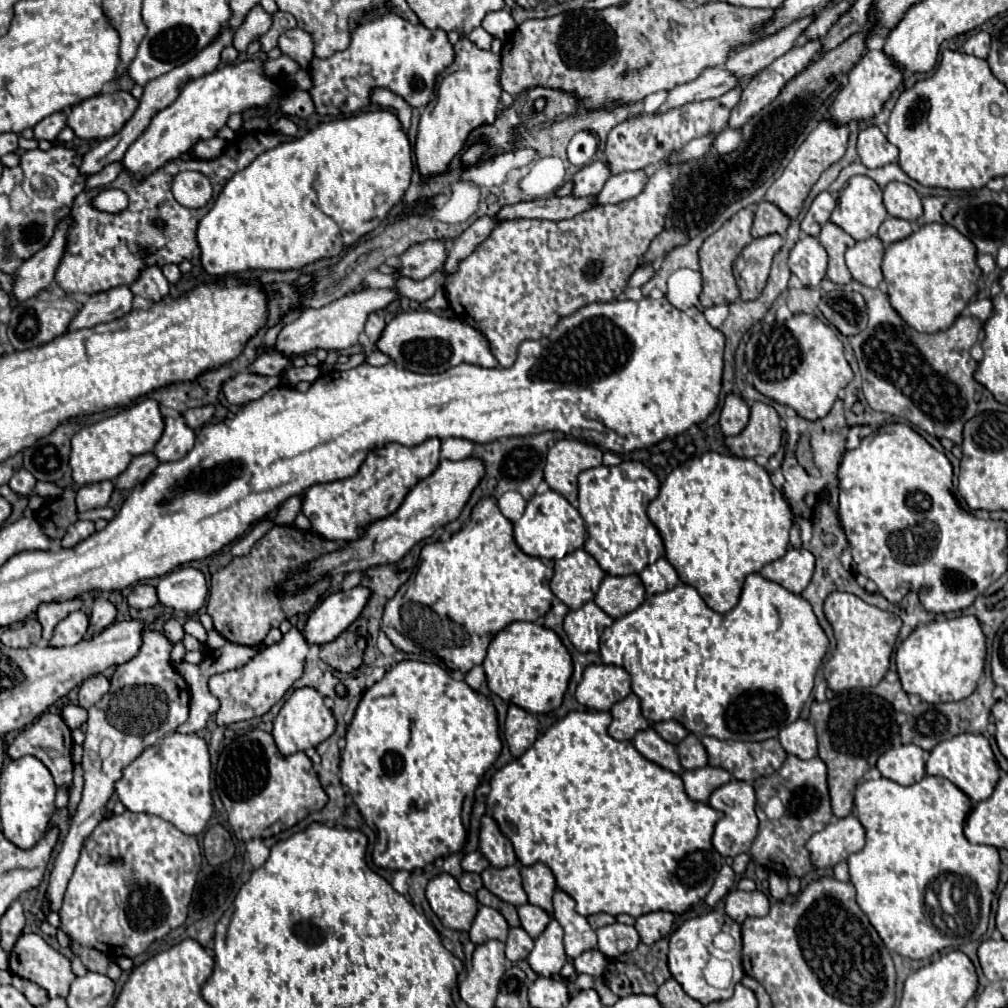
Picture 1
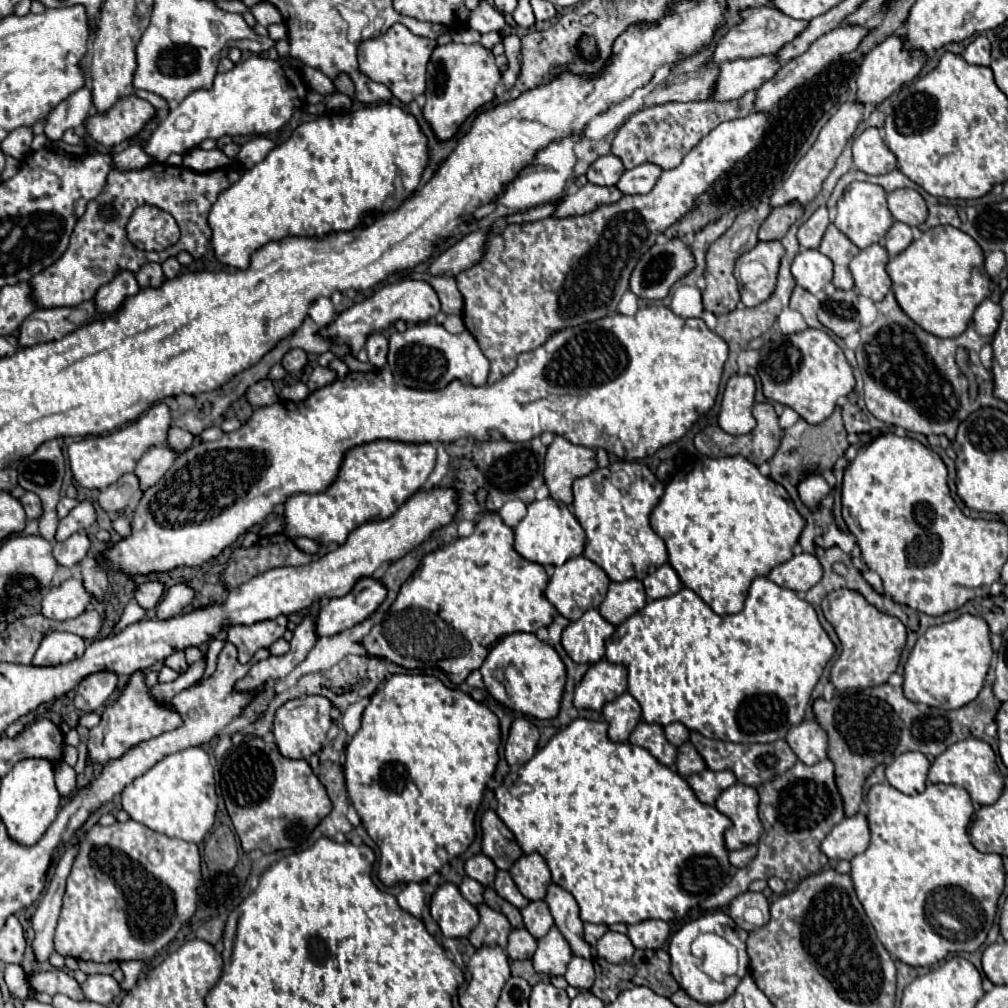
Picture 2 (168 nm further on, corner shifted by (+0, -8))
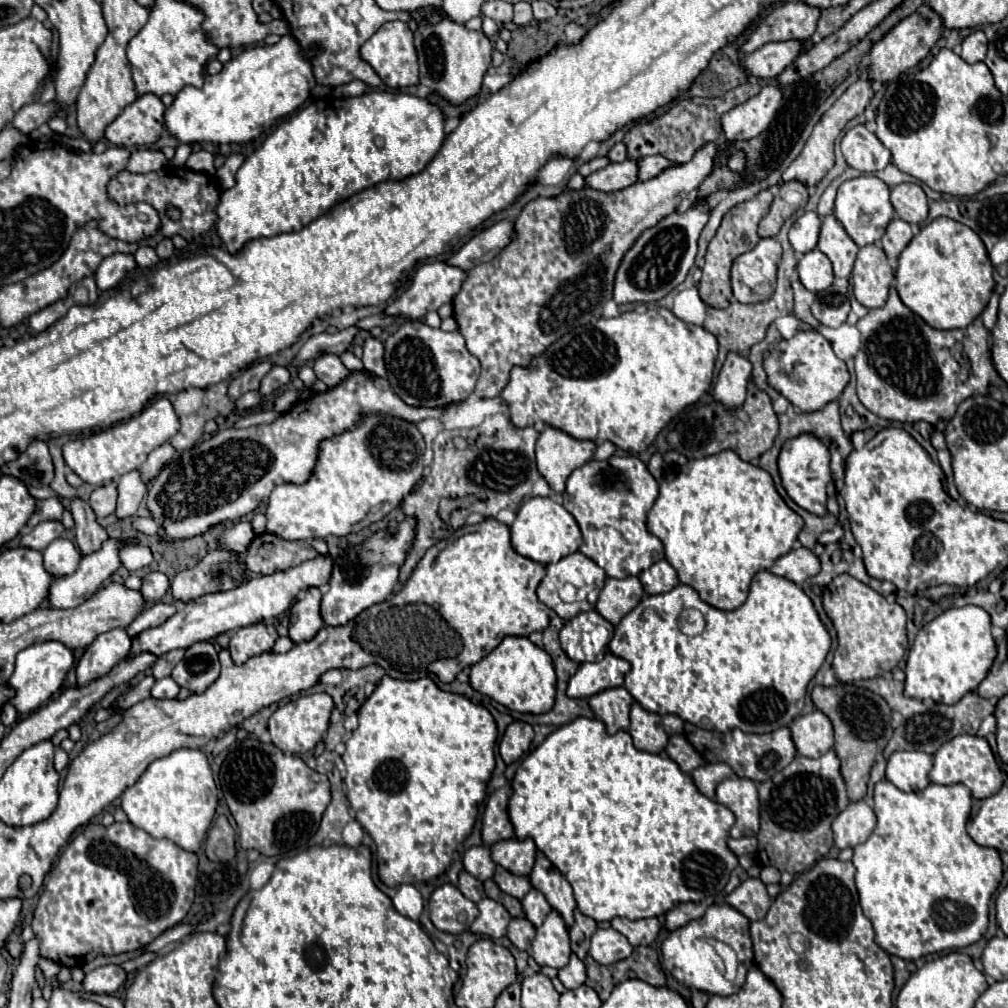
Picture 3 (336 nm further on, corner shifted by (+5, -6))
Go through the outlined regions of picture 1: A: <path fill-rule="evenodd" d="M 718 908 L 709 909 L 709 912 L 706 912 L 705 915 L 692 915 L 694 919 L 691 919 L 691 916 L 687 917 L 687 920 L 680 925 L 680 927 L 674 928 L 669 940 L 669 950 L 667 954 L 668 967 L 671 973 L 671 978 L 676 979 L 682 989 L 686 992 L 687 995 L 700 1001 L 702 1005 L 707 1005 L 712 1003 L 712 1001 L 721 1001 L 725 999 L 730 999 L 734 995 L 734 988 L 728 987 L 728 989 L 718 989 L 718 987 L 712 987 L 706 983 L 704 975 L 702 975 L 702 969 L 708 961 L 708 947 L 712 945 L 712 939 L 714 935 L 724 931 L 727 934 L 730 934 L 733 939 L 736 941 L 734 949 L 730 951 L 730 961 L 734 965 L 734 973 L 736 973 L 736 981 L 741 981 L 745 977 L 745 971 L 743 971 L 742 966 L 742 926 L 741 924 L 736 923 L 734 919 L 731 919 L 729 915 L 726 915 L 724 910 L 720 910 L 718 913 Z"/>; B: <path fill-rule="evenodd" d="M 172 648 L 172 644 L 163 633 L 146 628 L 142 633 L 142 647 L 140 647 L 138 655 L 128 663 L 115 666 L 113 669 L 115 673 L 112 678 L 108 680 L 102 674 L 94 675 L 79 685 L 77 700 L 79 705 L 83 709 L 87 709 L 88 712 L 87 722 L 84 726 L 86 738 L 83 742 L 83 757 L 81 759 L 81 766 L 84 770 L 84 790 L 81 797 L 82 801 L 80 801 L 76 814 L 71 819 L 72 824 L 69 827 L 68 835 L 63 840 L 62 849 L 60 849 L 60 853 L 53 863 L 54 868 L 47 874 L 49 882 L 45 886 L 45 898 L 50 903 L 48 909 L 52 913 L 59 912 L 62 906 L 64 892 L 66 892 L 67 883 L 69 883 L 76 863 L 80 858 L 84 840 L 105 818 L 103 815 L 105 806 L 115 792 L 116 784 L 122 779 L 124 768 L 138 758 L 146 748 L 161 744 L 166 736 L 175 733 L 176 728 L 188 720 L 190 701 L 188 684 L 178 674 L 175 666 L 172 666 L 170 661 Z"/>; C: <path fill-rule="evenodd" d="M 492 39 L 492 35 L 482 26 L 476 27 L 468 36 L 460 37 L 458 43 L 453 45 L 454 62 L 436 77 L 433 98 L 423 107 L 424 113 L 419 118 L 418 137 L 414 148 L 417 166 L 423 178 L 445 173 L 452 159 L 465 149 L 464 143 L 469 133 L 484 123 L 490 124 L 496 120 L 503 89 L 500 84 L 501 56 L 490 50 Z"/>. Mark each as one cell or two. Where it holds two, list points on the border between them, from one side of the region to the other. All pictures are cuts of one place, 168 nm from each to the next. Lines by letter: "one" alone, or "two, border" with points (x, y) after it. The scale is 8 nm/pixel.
A: one
B: two, border (109, 680), (107, 691), (87, 709)
C: two, border (467, 38), (478, 47), (489, 50)

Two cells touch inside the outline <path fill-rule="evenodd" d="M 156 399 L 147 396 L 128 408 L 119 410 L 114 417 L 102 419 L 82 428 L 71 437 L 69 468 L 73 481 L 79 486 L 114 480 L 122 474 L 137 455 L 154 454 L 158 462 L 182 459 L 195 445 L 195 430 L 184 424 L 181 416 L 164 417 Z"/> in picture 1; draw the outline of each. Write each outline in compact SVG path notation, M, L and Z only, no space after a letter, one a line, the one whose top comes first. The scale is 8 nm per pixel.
M147 396L128 408L119 410L114 417L102 419L82 428L71 437L69 468L73 481L79 486L114 480L122 474L137 455L152 452L165 427L165 417L156 399Z
M181 416L166 417L164 432L155 443L151 453L161 463L182 459L194 447L195 434L196 431L190 430Z

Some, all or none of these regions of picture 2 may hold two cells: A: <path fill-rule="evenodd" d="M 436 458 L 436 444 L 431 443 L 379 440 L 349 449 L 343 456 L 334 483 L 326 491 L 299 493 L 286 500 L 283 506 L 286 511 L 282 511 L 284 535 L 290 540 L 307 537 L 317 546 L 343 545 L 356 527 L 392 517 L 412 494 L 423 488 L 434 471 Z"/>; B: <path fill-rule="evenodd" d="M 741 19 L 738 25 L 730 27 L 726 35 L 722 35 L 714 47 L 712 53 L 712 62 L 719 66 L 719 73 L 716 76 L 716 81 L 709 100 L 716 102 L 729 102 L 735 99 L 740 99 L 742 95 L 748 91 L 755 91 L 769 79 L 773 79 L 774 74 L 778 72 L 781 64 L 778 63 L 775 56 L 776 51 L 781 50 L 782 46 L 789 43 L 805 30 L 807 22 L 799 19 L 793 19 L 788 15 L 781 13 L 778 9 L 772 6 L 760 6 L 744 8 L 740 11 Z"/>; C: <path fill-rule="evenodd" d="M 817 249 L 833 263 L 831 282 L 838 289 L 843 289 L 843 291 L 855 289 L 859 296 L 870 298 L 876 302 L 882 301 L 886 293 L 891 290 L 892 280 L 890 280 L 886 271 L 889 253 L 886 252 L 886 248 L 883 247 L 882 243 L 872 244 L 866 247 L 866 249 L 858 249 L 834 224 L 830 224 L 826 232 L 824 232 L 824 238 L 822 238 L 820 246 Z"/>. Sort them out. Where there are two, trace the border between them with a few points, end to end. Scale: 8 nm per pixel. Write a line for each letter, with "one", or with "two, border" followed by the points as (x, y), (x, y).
A: one
B: two, border (774, 54), (758, 55), (752, 58), (736, 58), (718, 65)
C: two, border (860, 249), (848, 263), (848, 270), (853, 279), (854, 288)

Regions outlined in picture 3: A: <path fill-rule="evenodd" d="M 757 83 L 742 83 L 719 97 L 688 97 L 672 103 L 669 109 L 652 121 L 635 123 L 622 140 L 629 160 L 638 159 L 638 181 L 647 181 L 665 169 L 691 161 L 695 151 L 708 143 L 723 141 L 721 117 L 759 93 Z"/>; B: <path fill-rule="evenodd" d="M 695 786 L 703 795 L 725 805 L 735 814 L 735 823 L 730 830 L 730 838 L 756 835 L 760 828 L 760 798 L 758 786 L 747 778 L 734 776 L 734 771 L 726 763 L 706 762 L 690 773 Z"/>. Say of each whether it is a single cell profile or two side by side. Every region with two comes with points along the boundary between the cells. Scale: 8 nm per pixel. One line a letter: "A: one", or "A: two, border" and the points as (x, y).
A: two, border (638, 160), (642, 156), (660, 154), (672, 160), (675, 164)
B: two, border (733, 776), (725, 778), (715, 788), (715, 799)

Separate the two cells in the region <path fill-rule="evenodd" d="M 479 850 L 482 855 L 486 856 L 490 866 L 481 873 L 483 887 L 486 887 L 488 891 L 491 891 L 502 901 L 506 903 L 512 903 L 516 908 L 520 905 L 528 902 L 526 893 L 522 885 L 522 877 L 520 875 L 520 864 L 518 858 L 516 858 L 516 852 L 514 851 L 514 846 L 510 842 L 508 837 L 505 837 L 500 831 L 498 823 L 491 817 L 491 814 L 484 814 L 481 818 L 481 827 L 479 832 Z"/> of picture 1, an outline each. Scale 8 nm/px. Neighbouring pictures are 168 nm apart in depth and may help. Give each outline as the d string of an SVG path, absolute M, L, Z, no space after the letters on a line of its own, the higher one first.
M491 814L482 816L479 834L479 850L486 856L491 867L501 868L519 864L514 846L510 839L502 834Z
M520 864L501 868L488 866L481 873L483 887L486 887L502 901L512 903L516 908L528 902L519 866Z

